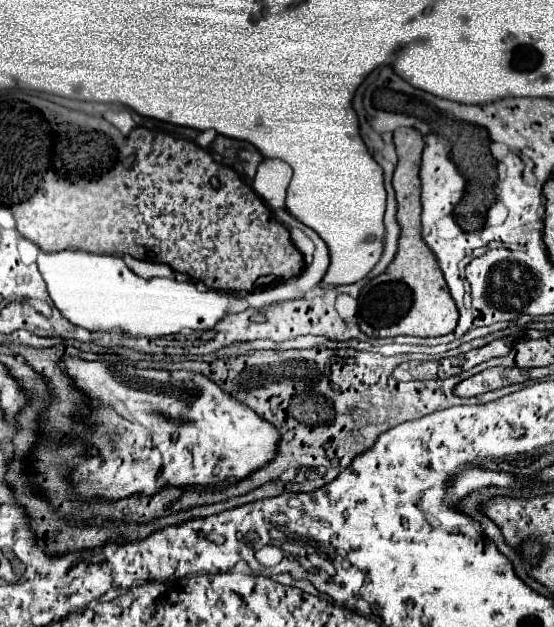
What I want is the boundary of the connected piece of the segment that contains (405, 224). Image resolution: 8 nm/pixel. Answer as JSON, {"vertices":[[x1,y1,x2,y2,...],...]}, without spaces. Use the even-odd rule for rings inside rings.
{"vertices":[[400,127,394,131,394,145,396,145,396,153,398,153,398,165,394,171,394,191,396,191,396,199,398,199,398,223,402,227,402,235,400,235,400,247,398,253,394,257,394,261,388,265,388,269,370,279,366,283,366,287,360,291,358,297,358,325,364,333,370,333,370,329,380,331,386,329,390,325,400,323,406,313,410,311,410,335,416,337,438,337,438,335,446,335,452,333,458,325,458,307,446,287,442,269,432,253,432,249,426,245,426,241,422,239,422,203,420,203,420,161,422,161,422,149,424,149,424,135,420,131,416,131,414,127],[406,275,410,275,410,287,404,281]]}

